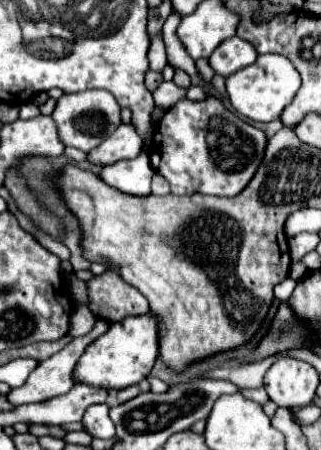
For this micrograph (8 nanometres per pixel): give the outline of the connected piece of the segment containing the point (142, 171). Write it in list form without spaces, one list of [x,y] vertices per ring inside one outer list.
[[[145,151],[135,159],[117,161],[113,165],[103,167],[99,177],[103,177],[103,181],[107,185],[111,185],[123,193],[131,193],[137,197],[151,195],[153,167],[151,167],[149,155]]]

